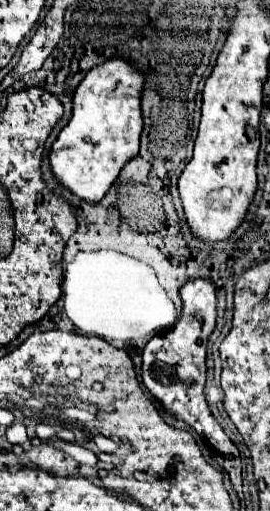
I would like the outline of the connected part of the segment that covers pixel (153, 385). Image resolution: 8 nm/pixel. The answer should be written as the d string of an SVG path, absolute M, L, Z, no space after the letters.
M192 279L180 289L182 297L182 313L178 321L154 335L142 353L142 383L146 389L164 405L164 409L178 421L188 423L200 437L206 437L208 443L220 453L228 455L218 459L218 463L230 475L230 481L236 491L242 491L242 463L236 445L226 437L218 421L212 417L206 399L204 399L204 383L206 383L206 343L216 327L216 289L206 279Z

